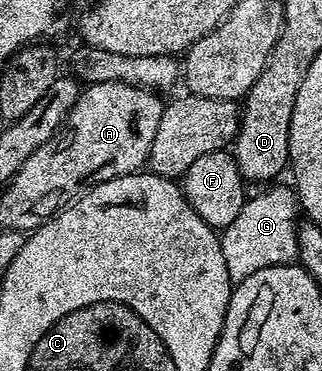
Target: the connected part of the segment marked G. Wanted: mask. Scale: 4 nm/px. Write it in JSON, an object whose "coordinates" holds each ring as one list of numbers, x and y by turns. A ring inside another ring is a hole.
{"coordinates":[[277,187,266,188,263,195,245,200,234,221,226,229,220,230,223,263,227,263,230,282,247,279,247,275,255,275,255,271,263,267,292,265,298,260,299,198,292,188,273,188]]}

